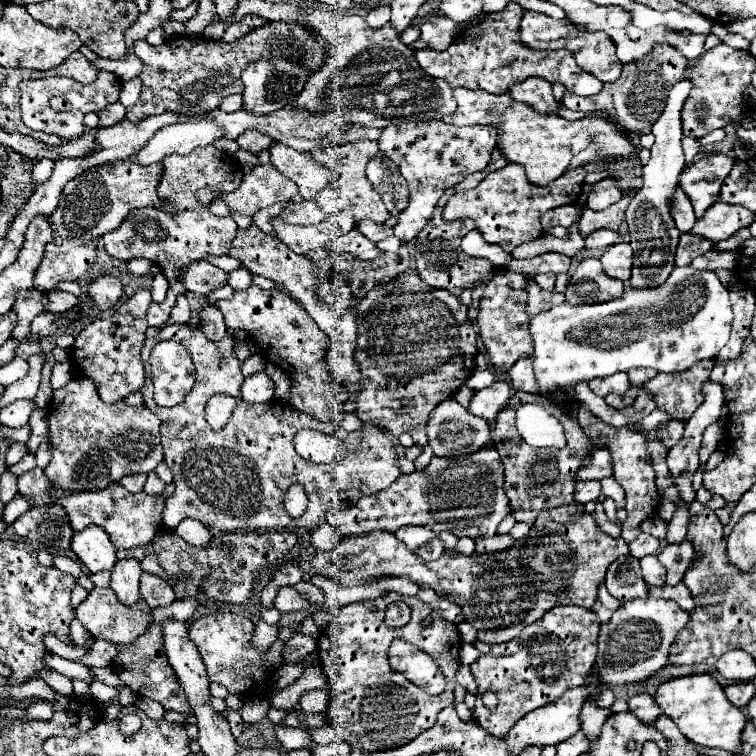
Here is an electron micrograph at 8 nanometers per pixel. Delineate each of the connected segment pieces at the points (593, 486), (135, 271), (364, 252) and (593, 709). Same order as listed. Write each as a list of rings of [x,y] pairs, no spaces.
[[[580,481],[580,483],[576,483],[574,499],[576,499],[576,503],[586,505],[588,501],[596,501],[600,497],[600,491],[602,491],[602,487],[598,481]]]
[[[132,259],[132,261],[128,261],[128,271],[132,275],[144,275],[144,273],[150,271],[150,267],[152,267],[152,263],[144,261],[144,259]]]
[[[352,229],[350,233],[344,233],[342,237],[338,237],[336,241],[330,243],[330,249],[338,251],[338,249],[344,249],[348,253],[352,253],[354,257],[360,257],[360,259],[376,259],[382,251],[376,249],[376,245],[372,241],[368,241],[358,229]]]
[[[590,699],[584,703],[580,719],[582,719],[582,731],[588,735],[590,743],[594,743],[596,737],[600,735],[600,729],[602,729],[608,715],[610,715],[610,709],[600,709]]]

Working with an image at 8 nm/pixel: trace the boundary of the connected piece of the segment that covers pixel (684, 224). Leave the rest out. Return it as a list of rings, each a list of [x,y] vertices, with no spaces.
[[[676,187],[676,195],[678,195],[678,209],[674,209],[672,217],[678,225],[678,231],[682,233],[688,233],[692,229],[692,225],[696,223],[696,215],[694,215],[694,209],[692,209],[692,203],[688,201],[688,195]]]

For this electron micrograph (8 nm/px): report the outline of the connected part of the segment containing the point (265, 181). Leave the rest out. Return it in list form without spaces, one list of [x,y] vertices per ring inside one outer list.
[[[258,165],[258,167],[254,167],[248,175],[244,175],[242,185],[240,185],[234,193],[214,192],[210,189],[200,189],[200,191],[196,191],[196,197],[204,206],[209,206],[213,201],[222,199],[222,201],[228,205],[230,217],[236,221],[236,225],[238,225],[240,229],[246,229],[246,227],[252,223],[252,215],[254,215],[258,209],[270,207],[270,205],[280,203],[280,201],[288,201],[288,199],[294,197],[296,193],[298,193],[296,183],[290,181],[288,177],[284,177],[282,173],[278,173],[274,165]]]

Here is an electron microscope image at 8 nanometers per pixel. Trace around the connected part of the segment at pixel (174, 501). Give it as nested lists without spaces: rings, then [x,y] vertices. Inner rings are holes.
[[[170,325],[170,327],[162,327],[162,329],[158,331],[158,335],[156,335],[156,337],[146,339],[142,353],[150,353],[150,351],[152,351],[152,347],[154,347],[158,341],[162,341],[162,339],[174,339],[174,341],[182,343],[182,345],[190,351],[192,361],[194,361],[194,365],[196,365],[196,383],[194,383],[194,387],[192,387],[190,395],[184,399],[184,403],[180,403],[180,405],[176,405],[176,407],[158,407],[158,405],[154,403],[154,399],[152,399],[152,379],[150,379],[150,369],[148,369],[148,365],[146,365],[146,363],[148,363],[148,357],[142,357],[144,371],[146,371],[146,381],[144,381],[144,387],[140,389],[140,393],[142,393],[142,397],[144,397],[144,405],[148,405],[148,409],[152,409],[152,411],[160,417],[160,421],[162,421],[164,463],[170,467],[170,471],[172,471],[172,475],[174,475],[174,485],[176,485],[176,491],[174,491],[174,495],[166,501],[166,507],[164,507],[164,513],[162,513],[162,521],[164,521],[164,525],[166,525],[168,529],[176,529],[176,525],[180,525],[180,521],[182,521],[182,519],[186,519],[186,517],[198,519],[200,523],[204,523],[208,529],[214,529],[214,531],[236,531],[236,529],[248,529],[248,531],[258,531],[258,529],[310,529],[310,527],[316,527],[316,525],[324,523],[324,521],[326,521],[326,513],[318,513],[318,515],[304,513],[304,515],[302,515],[302,517],[298,517],[298,519],[292,519],[292,517],[286,513],[286,509],[284,509],[284,505],[282,505],[280,495],[284,495],[284,493],[288,491],[288,487],[290,487],[290,485],[294,485],[294,483],[302,485],[302,487],[306,489],[306,497],[310,499],[310,505],[312,505],[312,503],[316,503],[316,505],[320,505],[320,509],[344,509],[346,505],[352,505],[352,503],[356,501],[356,495],[354,495],[354,493],[350,495],[350,485],[348,485],[348,479],[350,479],[350,473],[352,473],[352,463],[350,463],[348,459],[334,461],[334,463],[330,463],[330,465],[316,465],[316,463],[308,463],[308,461],[304,461],[304,459],[294,451],[292,439],[294,439],[294,435],[296,435],[300,429],[308,429],[308,427],[310,427],[310,429],[314,429],[314,431],[328,433],[328,423],[312,421],[312,417],[310,417],[310,415],[306,415],[306,413],[296,413],[288,403],[282,403],[282,401],[270,401],[270,403],[262,403],[262,405],[246,405],[246,403],[242,403],[242,401],[238,399],[238,397],[240,397],[240,385],[242,385],[242,373],[240,373],[240,361],[234,357],[234,349],[232,349],[234,339],[232,339],[232,337],[224,337],[222,341],[212,343],[212,341],[208,341],[208,339],[206,339],[206,335],[204,335],[202,331],[194,331],[194,329],[190,329],[188,325]],[[218,393],[231,395],[235,399],[238,399],[238,403],[236,403],[236,407],[234,407],[234,411],[232,411],[232,417],[230,417],[228,425],[226,425],[222,431],[212,431],[212,429],[210,429],[210,425],[208,425],[208,423],[206,423],[206,419],[204,419],[204,407],[206,407],[208,399],[210,399],[212,395],[218,395]],[[304,517],[312,517],[312,521],[308,521],[308,525],[304,525]]]

